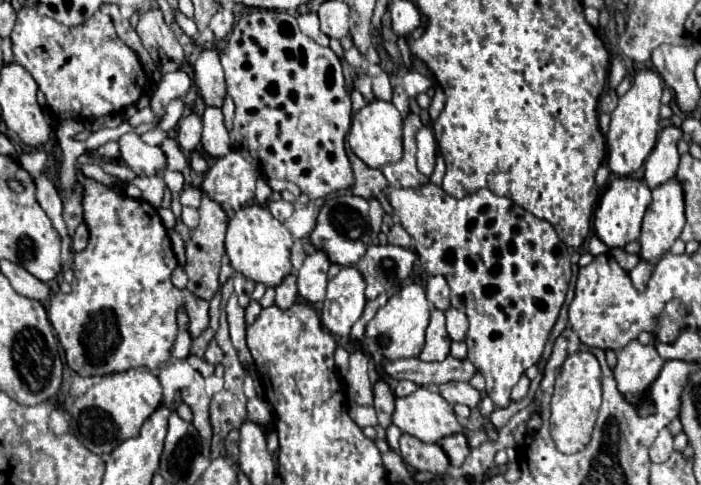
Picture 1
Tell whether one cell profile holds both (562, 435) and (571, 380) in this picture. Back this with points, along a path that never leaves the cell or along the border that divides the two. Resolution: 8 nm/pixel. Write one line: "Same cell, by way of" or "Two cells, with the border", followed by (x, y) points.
Same cell, by way of (578, 413)

